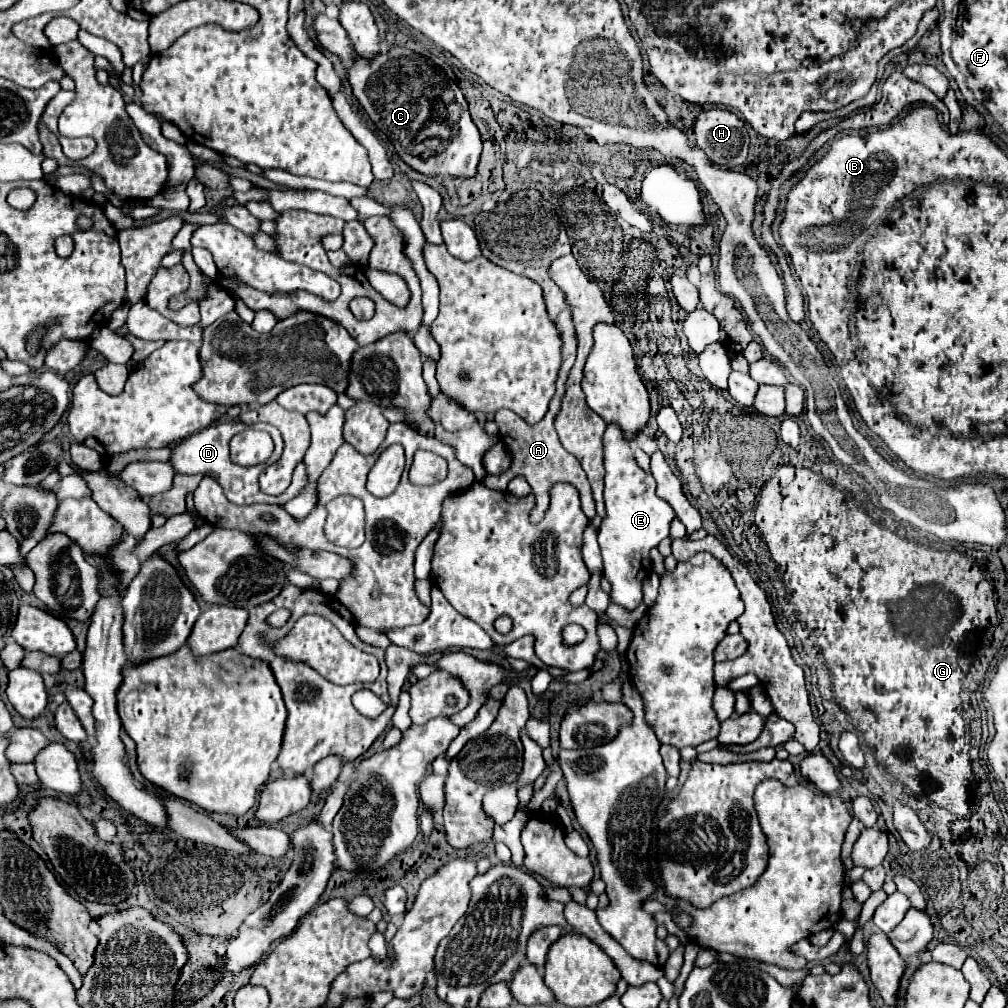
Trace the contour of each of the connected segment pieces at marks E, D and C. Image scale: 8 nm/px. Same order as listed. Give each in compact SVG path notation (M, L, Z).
M607 424L603 434L605 448L605 518L599 526L599 546L603 554L603 576L611 582L611 600L629 610L641 604L641 584L651 574L649 552L669 536L669 524L675 518L673 508L657 496L655 478L641 470L633 456L633 442L615 424Z
M225 422L225 424L215 424L215 426L209 426L209 428L205 428L205 430L199 430L199 432L195 432L193 436L189 436L187 440L181 440L179 444L175 444L175 446L171 448L171 458L169 458L169 462L171 462L171 466L175 468L175 472L179 472L179 474L207 474L207 476L215 478L215 480L221 484L227 500L233 502L233 504L249 506L249 504L267 502L267 504L279 504L279 506L283 506L287 500L291 500L291 498L305 486L305 464L299 462L299 464L295 466L293 482L291 482L291 486L289 486L283 494L279 494L279 496L263 494L263 492L259 490L257 478L259 478L259 474L261 474L261 470L263 470L265 466L269 466L269 464L278 461L284 448L284 441L283 438L281 438L281 434L279 434L279 430L277 430L277 428L271 428L269 424L255 424L255 426L251 426L251 428L255 428L255 430L267 430L267 432L271 434L273 442L275 442L275 450L273 450L269 462L265 462L265 464L261 464L261 466L245 468L245 466L233 464L231 458L229 458L229 440L231 440L235 434L243 432L245 428L247 428L247 426L241 424L241 422L239 422L239 424L237 424L237 422Z
M395 46L387 54L381 52L371 60L363 60L363 56L355 54L353 66L347 68L347 80L353 88L355 98L365 108L373 124L389 136L397 154L405 164L419 170L421 174L451 174L451 176L475 176L475 168L481 154L481 136L477 126L473 124L467 108L467 100L461 94L459 86L447 78L447 74L437 68L429 58L415 54L407 48Z

